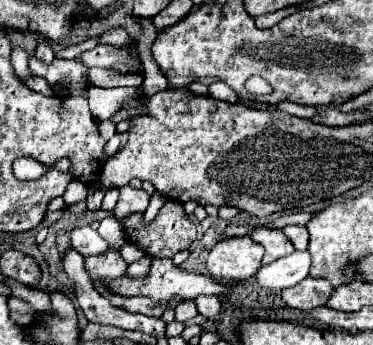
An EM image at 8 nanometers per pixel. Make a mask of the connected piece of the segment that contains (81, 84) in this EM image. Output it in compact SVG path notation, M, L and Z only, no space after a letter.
M30 58L28 66L32 74L46 78L50 86L54 84L68 86L68 92L66 92L68 96L80 96L88 88L88 82L86 82L88 68L76 60L52 60L50 64L44 64L38 58Z

